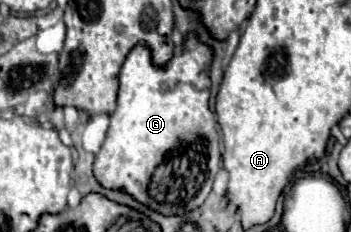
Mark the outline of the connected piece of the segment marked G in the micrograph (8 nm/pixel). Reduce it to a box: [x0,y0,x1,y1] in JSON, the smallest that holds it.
[94,37,220,215]

